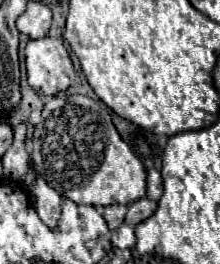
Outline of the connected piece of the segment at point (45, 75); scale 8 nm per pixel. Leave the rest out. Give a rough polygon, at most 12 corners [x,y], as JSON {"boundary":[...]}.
{"boundary":[[59,38],[29,40],[31,88],[55,96],[71,86],[71,56]]}

